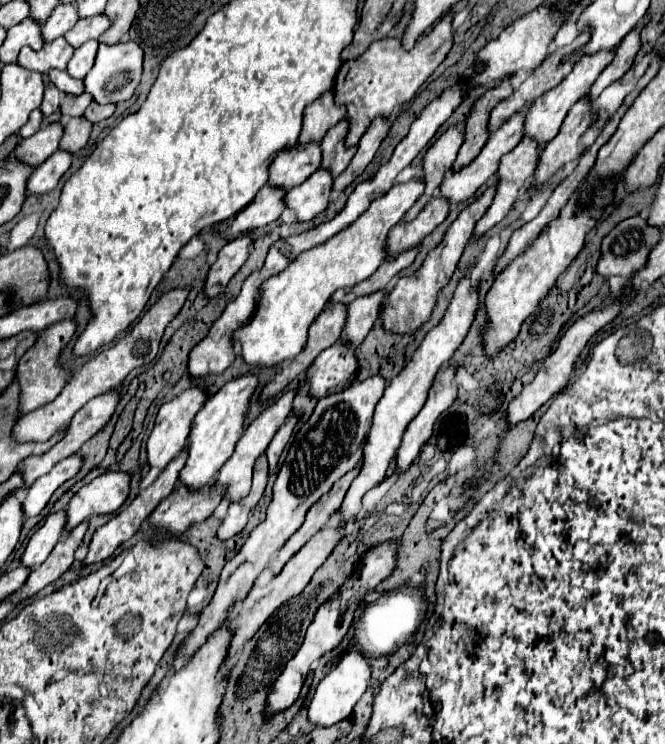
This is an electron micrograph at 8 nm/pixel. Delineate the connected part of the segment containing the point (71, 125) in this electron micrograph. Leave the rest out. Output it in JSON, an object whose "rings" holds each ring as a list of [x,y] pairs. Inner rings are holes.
{"rings":[[[83,116],[63,120],[63,136],[59,140],[59,150],[65,152],[79,152],[91,134],[91,122],[87,122]]]}

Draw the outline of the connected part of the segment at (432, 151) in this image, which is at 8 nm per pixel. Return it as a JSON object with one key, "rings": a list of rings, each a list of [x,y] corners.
{"rings":[[[449,128],[445,130],[437,142],[427,150],[427,156],[423,160],[423,178],[427,180],[425,192],[421,194],[421,198],[417,200],[417,204],[413,204],[413,208],[405,214],[405,220],[415,218],[423,206],[433,198],[433,194],[437,192],[437,188],[441,186],[445,172],[451,170],[453,160],[457,156],[457,148],[463,144],[463,130],[459,128]]]}

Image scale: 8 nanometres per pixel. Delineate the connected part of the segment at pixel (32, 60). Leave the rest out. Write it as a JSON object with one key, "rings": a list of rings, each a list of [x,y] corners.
{"rings":[[[57,38],[49,44],[45,44],[39,52],[31,50],[31,48],[23,48],[19,54],[19,66],[27,68],[31,72],[39,72],[39,74],[47,74],[51,68],[59,68],[63,70],[67,66],[67,62],[73,56],[73,48],[65,42],[65,38]]]}

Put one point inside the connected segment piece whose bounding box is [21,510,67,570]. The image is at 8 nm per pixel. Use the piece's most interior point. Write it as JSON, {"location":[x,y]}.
{"location":[42,542]}

